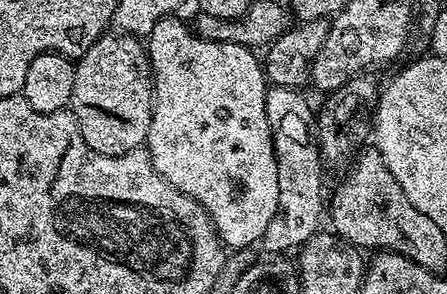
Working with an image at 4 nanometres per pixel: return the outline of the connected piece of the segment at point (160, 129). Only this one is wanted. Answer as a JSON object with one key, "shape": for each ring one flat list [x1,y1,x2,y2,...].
{"shape":[[180,17,158,21,146,36,152,62,154,98,146,150,154,169,174,189,189,195,206,209,216,236,225,248,259,244,278,209,278,165,272,144,272,126,266,117,269,84,261,60,251,47,206,41]]}

